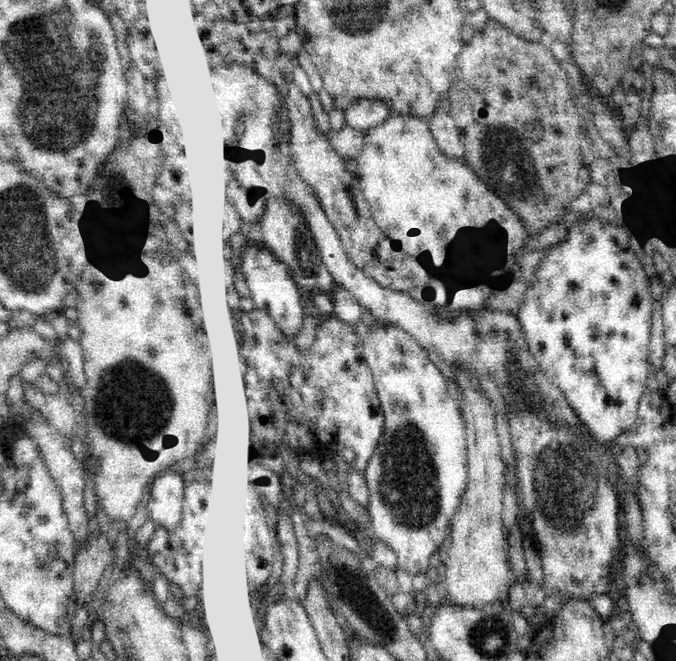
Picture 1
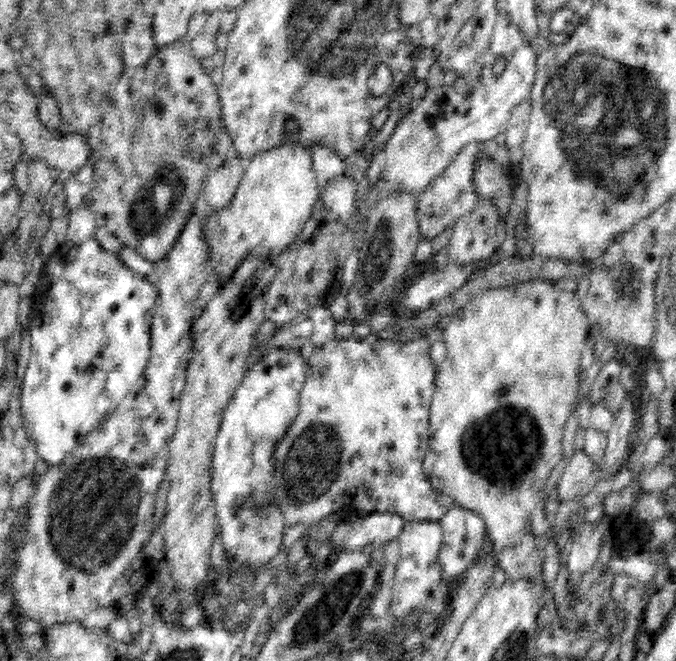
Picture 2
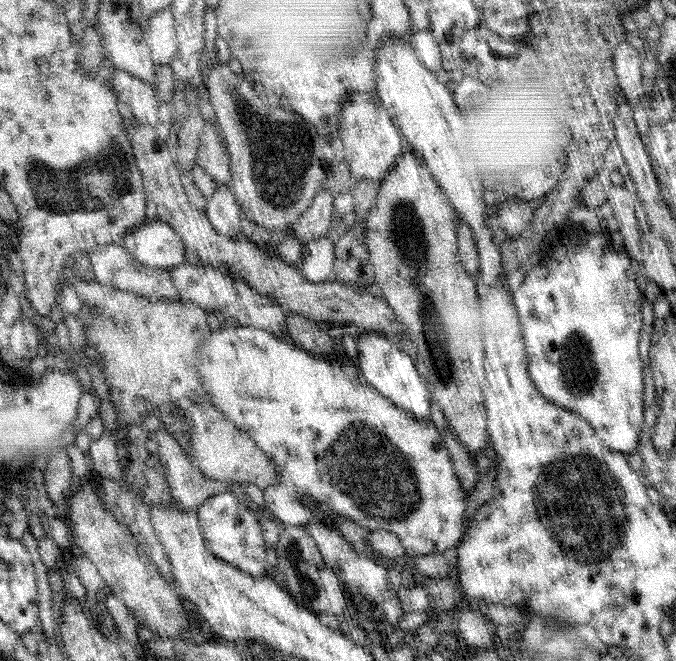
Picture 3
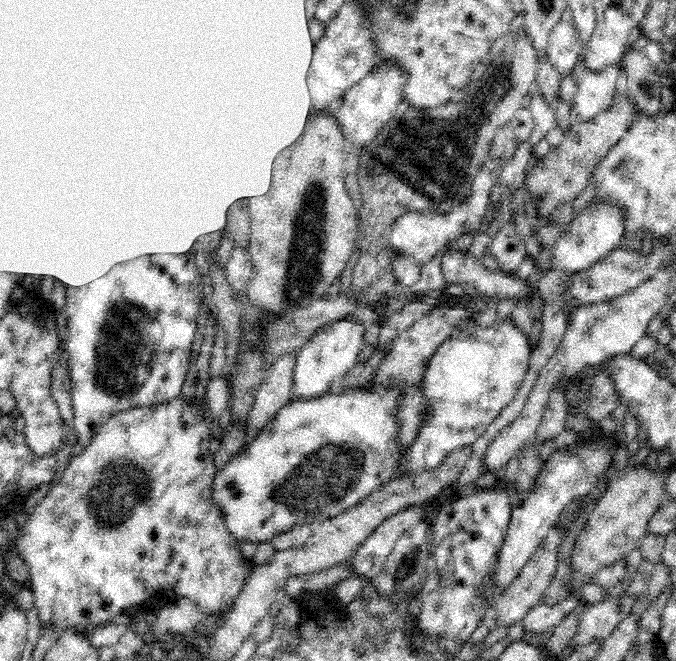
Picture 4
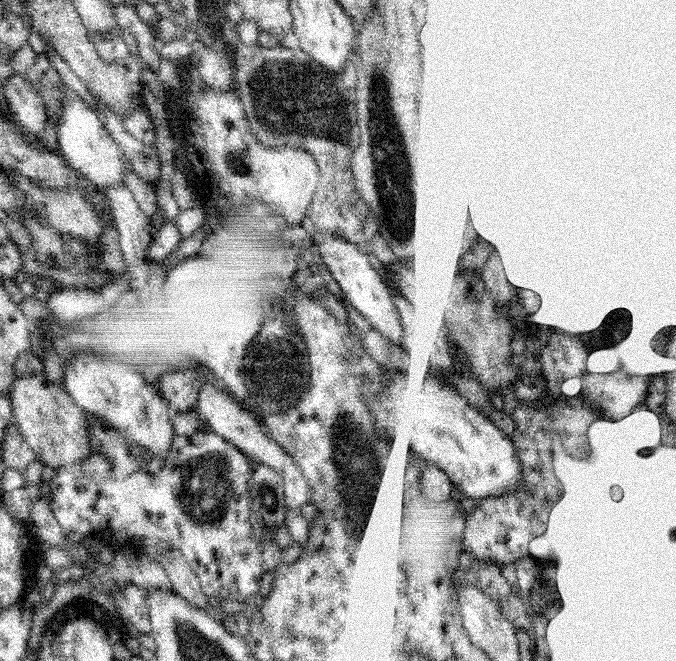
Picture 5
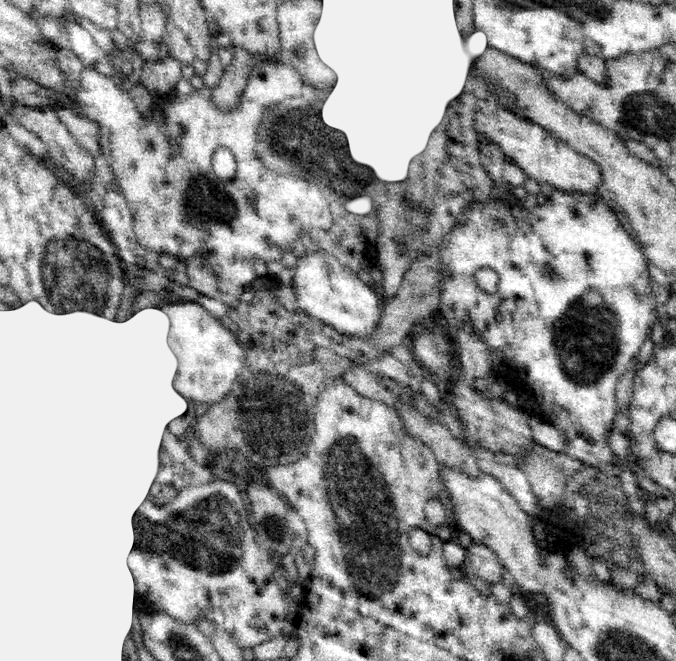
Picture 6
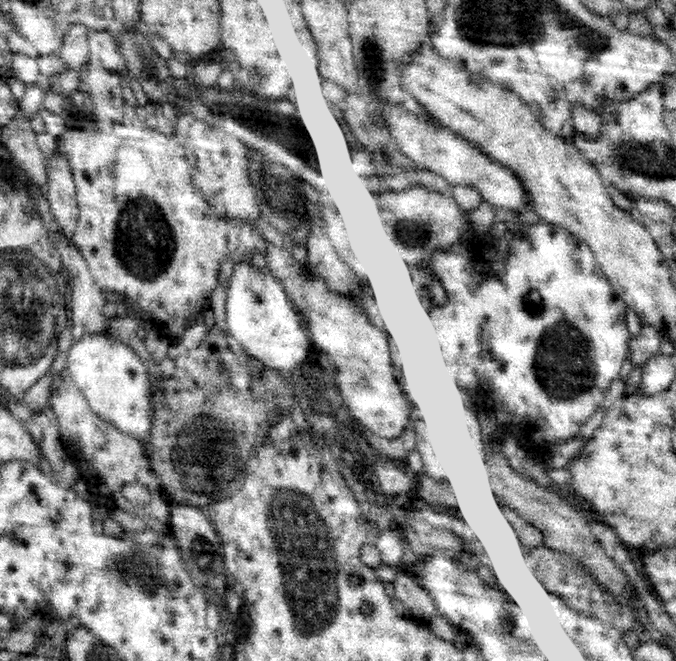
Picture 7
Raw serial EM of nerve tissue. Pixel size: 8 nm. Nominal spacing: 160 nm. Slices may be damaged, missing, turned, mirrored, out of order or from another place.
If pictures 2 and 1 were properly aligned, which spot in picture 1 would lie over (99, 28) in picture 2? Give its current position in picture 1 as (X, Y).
(581, 0)

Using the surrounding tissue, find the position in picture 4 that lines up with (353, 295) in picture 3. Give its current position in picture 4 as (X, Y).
(357, 297)

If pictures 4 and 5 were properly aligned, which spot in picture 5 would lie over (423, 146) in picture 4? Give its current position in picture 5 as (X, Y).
(290, 96)

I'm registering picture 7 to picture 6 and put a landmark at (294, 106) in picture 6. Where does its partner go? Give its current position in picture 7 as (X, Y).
(248, 144)

